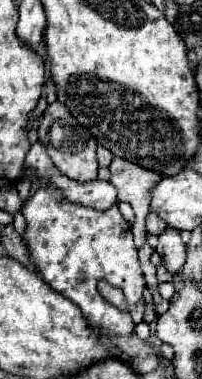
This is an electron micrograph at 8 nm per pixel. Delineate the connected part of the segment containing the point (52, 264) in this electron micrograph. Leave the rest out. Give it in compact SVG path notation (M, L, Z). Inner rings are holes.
M44 183L22 205L22 215L28 223L24 241L42 279L52 289L74 301L82 309L88 325L102 337L122 337L132 333L132 315L122 313L110 303L106 303L96 289L98 281L104 279L110 285L120 287L128 303L138 303L142 299L142 291L146 289L146 279L140 269L138 251L132 241L132 229L122 219L118 207L114 205L108 211L88 209L84 205L70 203L54 183Z

